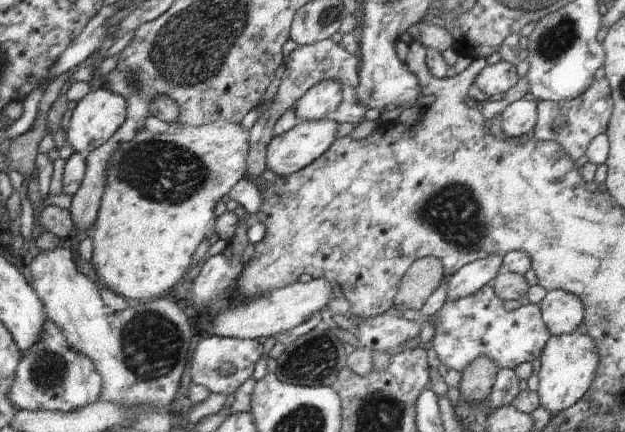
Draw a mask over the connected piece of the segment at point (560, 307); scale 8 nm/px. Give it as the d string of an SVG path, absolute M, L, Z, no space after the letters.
M545 291L544 298L537 305L550 335L568 334L583 322L582 303L568 291Z

